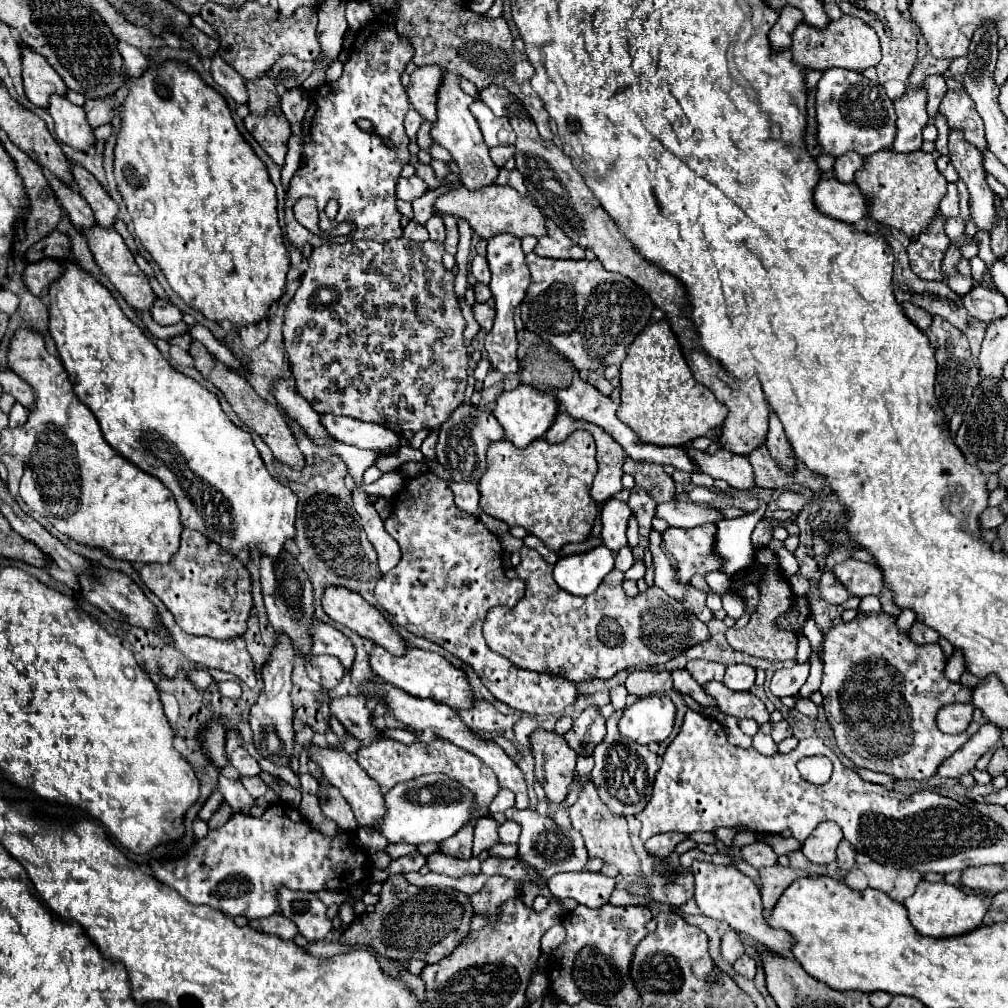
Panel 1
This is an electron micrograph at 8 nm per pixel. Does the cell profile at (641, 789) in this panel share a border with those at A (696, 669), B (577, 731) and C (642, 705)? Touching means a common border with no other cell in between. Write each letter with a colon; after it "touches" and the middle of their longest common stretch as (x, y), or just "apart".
A: apart
B: touches (602, 739)
C: touches (627, 736)

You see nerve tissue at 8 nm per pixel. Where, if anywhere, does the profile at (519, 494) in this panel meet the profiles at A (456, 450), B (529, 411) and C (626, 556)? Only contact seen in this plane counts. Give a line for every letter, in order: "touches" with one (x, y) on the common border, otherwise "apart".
A: touches (486, 459)
B: touches (525, 446)
C: apart

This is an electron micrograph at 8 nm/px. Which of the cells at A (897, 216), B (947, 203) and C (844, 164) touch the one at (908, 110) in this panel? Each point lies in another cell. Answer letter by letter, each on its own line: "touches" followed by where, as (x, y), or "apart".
A: touches (904, 152)
B: apart
C: apart

